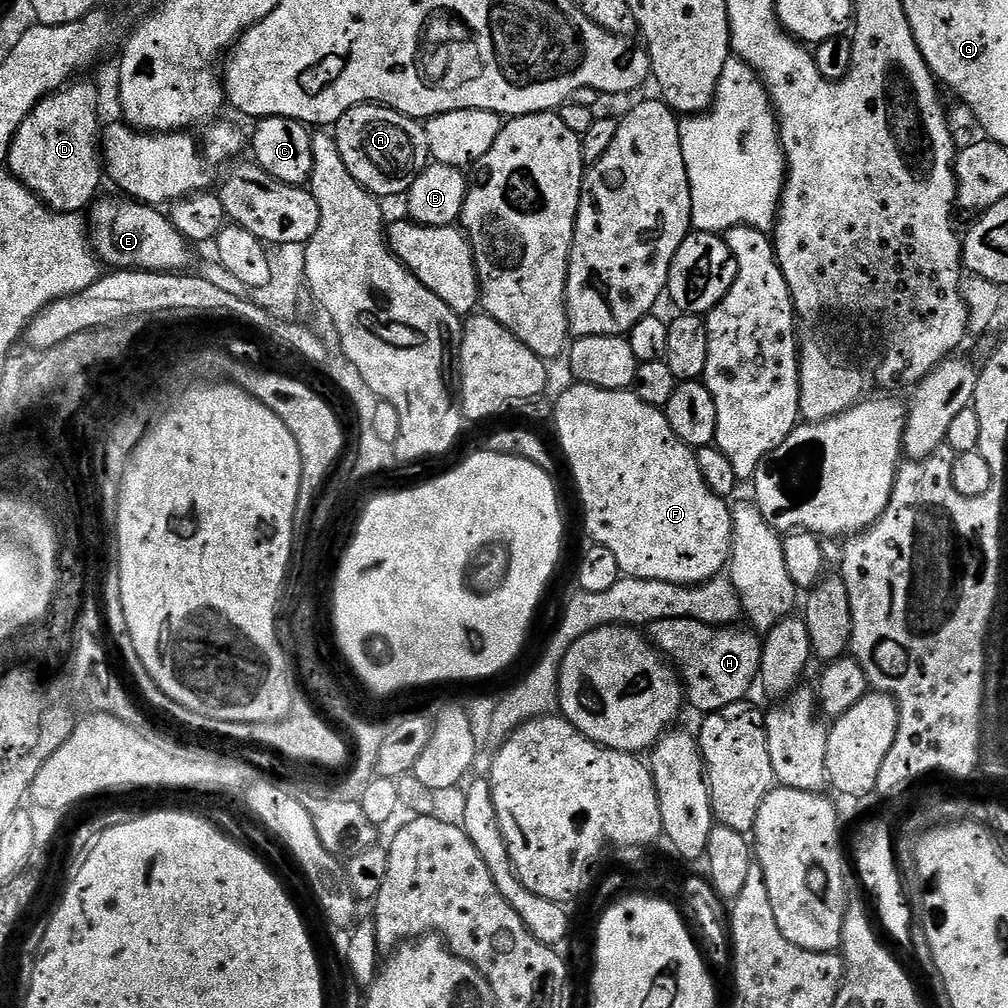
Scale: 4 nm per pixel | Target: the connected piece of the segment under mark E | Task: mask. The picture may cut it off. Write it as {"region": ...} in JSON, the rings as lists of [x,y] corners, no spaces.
{"region":[[[128,198],[97,199],[91,205],[86,222],[93,251],[105,265],[116,270],[139,268],[142,272],[182,272],[189,266],[189,241],[174,230],[171,219],[163,211]]]}

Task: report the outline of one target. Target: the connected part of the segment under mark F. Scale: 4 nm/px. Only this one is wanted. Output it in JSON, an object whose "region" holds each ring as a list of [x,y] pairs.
{"region":[[[576,382],[572,388],[554,400],[554,416],[555,412],[556,436],[560,439],[560,448],[564,451],[565,458],[568,459],[568,468],[572,471],[572,480],[576,483],[580,504],[584,507],[584,528],[588,531],[589,541],[598,546],[606,546],[606,550],[614,554],[614,559],[618,561],[618,566],[624,576],[691,586],[702,584],[725,571],[729,563],[729,552],[732,549],[731,507],[726,503],[725,497],[715,496],[706,486],[702,472],[698,470],[695,451],[683,444],[678,434],[674,434],[667,415],[661,409],[642,402],[642,398],[635,396],[631,390],[606,390]]]}

